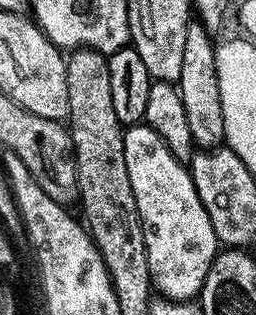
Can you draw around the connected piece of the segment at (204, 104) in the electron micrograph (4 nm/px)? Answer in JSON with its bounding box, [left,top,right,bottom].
[176,21,226,150]

